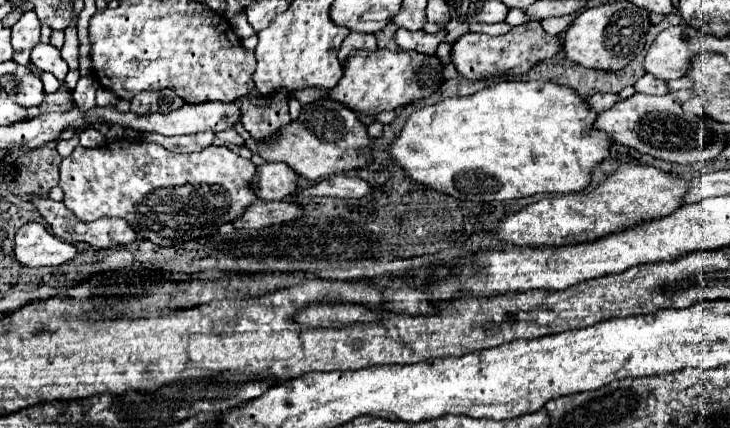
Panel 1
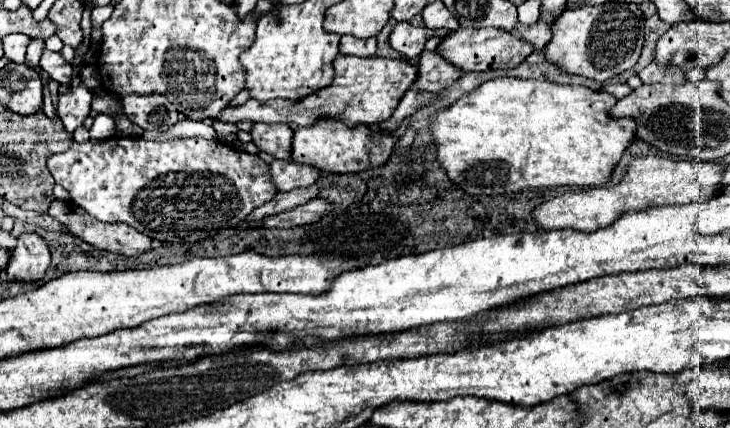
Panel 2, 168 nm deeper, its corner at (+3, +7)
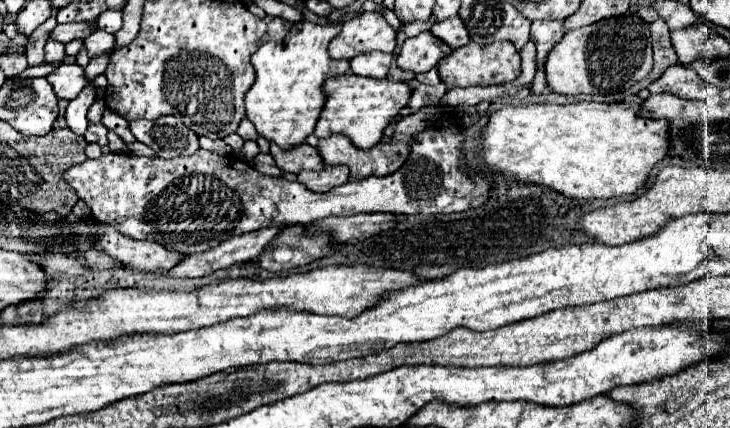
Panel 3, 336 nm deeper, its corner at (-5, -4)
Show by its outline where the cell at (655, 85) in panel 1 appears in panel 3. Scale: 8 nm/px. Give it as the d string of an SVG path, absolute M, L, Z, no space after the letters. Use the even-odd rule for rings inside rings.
M682 64L670 66L658 80L654 80L648 86L648 90L650 90L650 94L668 92L668 94L688 98L688 100L704 100L704 98L708 98L706 82L700 80L696 70L684 68Z

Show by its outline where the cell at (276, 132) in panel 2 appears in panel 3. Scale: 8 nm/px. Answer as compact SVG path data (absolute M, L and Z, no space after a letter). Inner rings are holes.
M270 142L270 154L282 172L298 174L300 170L322 170L324 168L316 148L308 144L298 144L298 146L292 146L290 150L282 150L278 144Z

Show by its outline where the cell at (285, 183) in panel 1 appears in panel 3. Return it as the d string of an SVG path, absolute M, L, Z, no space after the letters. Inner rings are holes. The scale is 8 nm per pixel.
M326 166L318 172L302 170L298 174L298 182L304 184L312 192L328 192L348 182L348 168L346 166Z

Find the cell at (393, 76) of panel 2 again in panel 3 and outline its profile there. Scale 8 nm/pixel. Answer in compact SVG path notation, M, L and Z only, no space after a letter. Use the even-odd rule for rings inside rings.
M342 74L330 78L324 84L324 92L328 96L322 114L318 118L314 136L328 138L332 134L342 134L352 140L358 148L366 150L376 146L382 140L382 134L390 122L394 122L400 110L408 104L412 88L404 80L388 80L388 78L364 78L356 74Z

